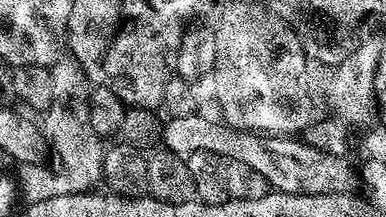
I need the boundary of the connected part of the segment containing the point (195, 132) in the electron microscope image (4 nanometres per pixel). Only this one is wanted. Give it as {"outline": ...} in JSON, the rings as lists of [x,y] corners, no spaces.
{"outline":[[[201,114],[172,116],[163,127],[164,150],[182,157],[197,151],[232,157],[255,169],[255,173],[263,173],[272,190],[288,195],[352,195],[358,190],[359,171],[348,163],[348,158],[315,149],[297,137],[284,137],[278,133],[262,137],[256,131],[244,131],[220,118],[208,119]]]}

